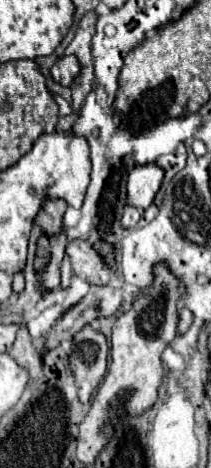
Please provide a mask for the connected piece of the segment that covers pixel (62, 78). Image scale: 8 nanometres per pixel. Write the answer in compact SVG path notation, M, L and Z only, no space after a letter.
M65 56L57 60L57 64L51 68L53 80L63 86L71 86L71 80L77 76L77 72L79 72L79 62L75 56Z

